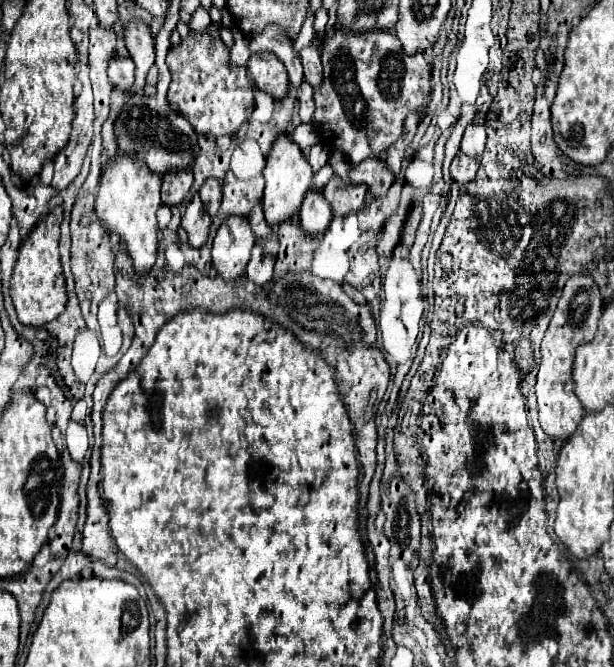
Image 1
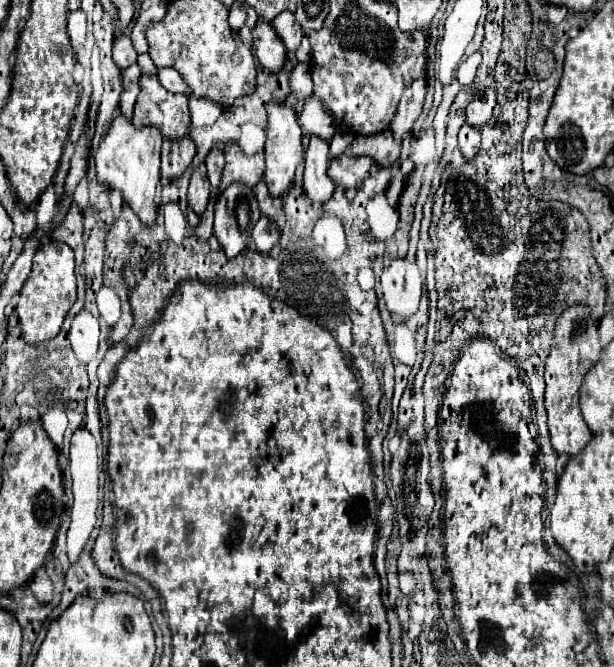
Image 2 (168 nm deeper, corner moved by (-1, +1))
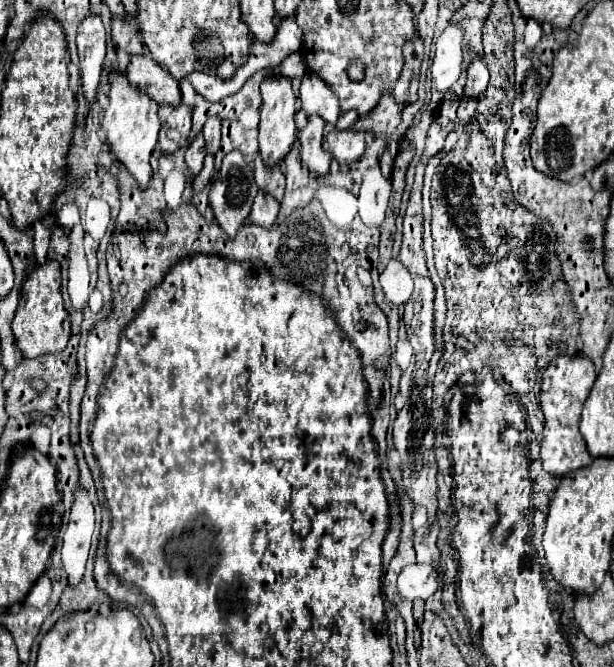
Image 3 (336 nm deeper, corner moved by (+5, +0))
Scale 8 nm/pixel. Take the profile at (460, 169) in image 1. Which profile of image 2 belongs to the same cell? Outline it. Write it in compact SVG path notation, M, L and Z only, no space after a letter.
M463 124L463 128L459 130L459 150L461 150L465 162L475 160L475 156L479 152L479 144L481 144L479 130L473 130L469 124Z

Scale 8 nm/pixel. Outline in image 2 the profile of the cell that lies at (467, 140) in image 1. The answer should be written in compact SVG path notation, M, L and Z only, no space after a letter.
M481 88L477 92L477 98L473 102L469 102L467 106L467 124L475 130L481 130L489 118L493 116L493 108L495 108L495 90L493 88Z

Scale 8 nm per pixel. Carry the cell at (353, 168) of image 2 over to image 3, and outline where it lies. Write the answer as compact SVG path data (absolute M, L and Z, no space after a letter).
M351 127L345 131L333 129L327 133L325 143L341 165L351 165L365 151L365 133L353 133Z

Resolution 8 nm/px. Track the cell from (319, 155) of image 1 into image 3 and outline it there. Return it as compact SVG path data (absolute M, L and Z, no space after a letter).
M313 115L309 117L307 125L299 133L301 159L309 167L309 171L317 177L329 173L329 163L331 163L329 151L323 149L323 127L325 127L325 121Z

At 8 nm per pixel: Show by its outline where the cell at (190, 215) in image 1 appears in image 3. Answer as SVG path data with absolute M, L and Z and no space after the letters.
M197 133L185 153L185 163L193 175L197 175L203 169L203 159L205 159L205 139L201 137L201 133Z

